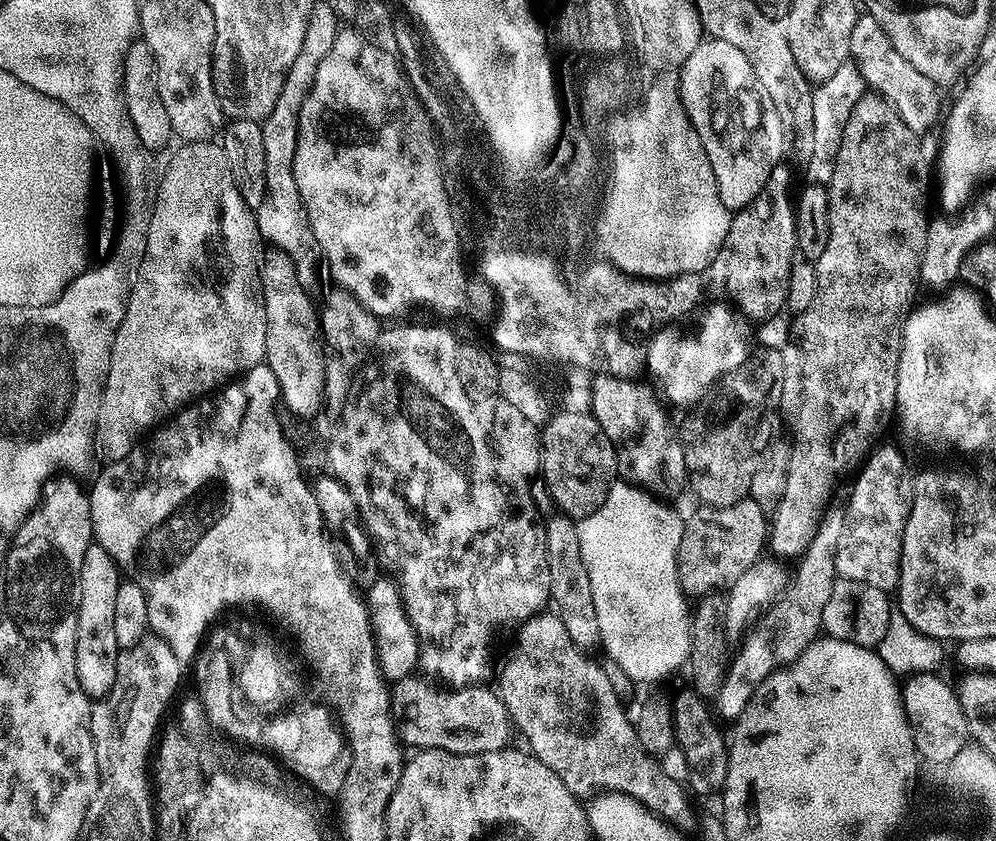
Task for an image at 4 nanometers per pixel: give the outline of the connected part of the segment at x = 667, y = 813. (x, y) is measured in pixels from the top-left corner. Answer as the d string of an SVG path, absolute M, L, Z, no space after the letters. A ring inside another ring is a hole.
M545 610L539 616L523 621L518 631L520 637L516 640L517 648L505 662L500 677L499 672L495 677L497 680L494 688L511 723L528 739L527 751L537 756L546 766L550 766L550 770L554 770L554 774L558 774L558 778L562 778L562 782L566 782L568 789L576 796L588 798L601 790L623 792L624 795L640 801L649 812L669 822L677 825L686 823L692 812L688 809L682 784L671 781L660 770L657 761L641 750L633 721L630 716L628 720L623 706L620 705L620 693L614 690L605 669L599 668L594 661L587 660L584 657L587 655L581 648L574 646L574 642L566 634L566 626L555 611Z

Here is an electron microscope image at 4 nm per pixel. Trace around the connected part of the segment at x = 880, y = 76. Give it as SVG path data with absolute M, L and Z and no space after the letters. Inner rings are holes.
M864 14L857 19L850 34L850 60L862 77L873 76L876 79L875 91L886 94L892 107L910 130L917 134L925 134L924 132L931 130L932 123L936 120L936 111L940 108L940 100L936 94L938 85L926 78L926 74L914 70L914 66L910 66L910 62L906 62L906 58L902 58L902 54L894 50L886 30L878 26L874 17Z

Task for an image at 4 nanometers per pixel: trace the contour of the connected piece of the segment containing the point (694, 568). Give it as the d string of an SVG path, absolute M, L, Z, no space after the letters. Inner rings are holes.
M745 498L725 508L700 506L697 509L692 517L684 520L682 538L676 551L678 578L685 597L688 598L699 598L708 595L709 592L731 588L734 582L738 582L738 578L742 578L742 574L746 574L746 570L750 570L752 564L761 559L760 551L763 548L765 551L766 541L770 536L770 520L766 510L751 498Z

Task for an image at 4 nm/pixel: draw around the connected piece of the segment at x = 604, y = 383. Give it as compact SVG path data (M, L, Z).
M598 375L592 382L591 413L606 430L606 438L616 447L616 470L625 481L631 482L653 494L664 498L667 492L676 492L689 479L688 464L684 460L684 445L675 427L668 425L668 416L660 409L661 401L655 400L651 392L632 380L624 380L623 375Z

